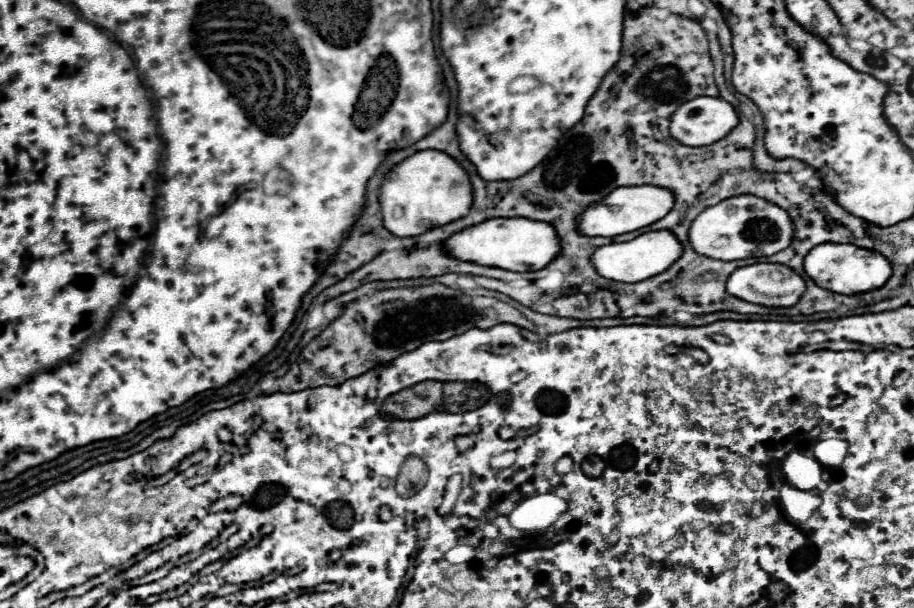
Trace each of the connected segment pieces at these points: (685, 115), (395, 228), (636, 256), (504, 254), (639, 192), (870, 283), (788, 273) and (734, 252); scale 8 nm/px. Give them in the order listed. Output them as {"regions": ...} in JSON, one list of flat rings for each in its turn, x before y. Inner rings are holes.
{"regions":[[[699,96,679,106,671,116,669,132,685,146,709,146,725,138,737,124,739,116,729,102]],[[423,150,389,172,381,184,379,202,385,228,395,236,409,238,467,216,473,204,473,186,467,172,449,154,441,150]],[[659,230,659,232,645,232,629,242,601,246,591,260,595,264,595,270,609,280,641,282,669,270,681,256,683,256,683,246,677,240,677,236,671,230]],[[493,218,493,220,481,222,445,240,445,248,453,258,485,264,485,266,497,266,513,272,543,270,563,250,561,238,549,222,539,222,529,218]],[[623,186,615,188,609,196,605,196,599,204,589,206,581,214,579,230,587,236,619,236,625,232,641,230,661,218,665,218,675,206,675,194,667,188,659,186]],[[819,244,815,246,807,258,805,258,805,272,815,280,817,286,837,292,837,294,847,294,847,296,855,296,855,294,865,294,871,290,879,290,885,286,885,282,891,278,893,268,891,262,881,256,879,252,873,250,865,250,853,244]],[[757,262,751,266,737,268,727,280,727,292,735,298,741,298,741,300,753,302,753,304,761,304,767,308,789,308,789,306,795,306,799,302,799,298,803,296,805,282,797,272,793,272,785,264]],[[749,194,733,196,707,208,695,218,689,230,691,246,699,254,715,260,743,260,743,258,773,256,789,248,793,244,793,238,795,238,795,224,789,212,769,200]]]}

